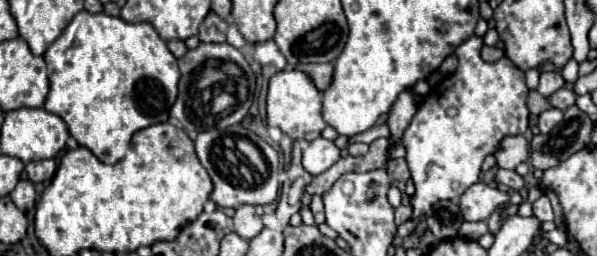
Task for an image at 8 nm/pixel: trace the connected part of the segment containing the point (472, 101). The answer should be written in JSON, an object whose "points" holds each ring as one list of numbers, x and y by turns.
{"points":[[471,37,463,45,457,47,459,67,455,73,447,75,417,107,417,113,413,115,411,125,405,129,403,135,403,147,407,151,407,165,411,171,411,179,415,183,415,195,411,197,413,205,413,217,405,221,399,227,399,235,411,235,417,225,417,217,423,215,427,209,431,209,433,203,443,199,457,199,465,189,469,189,473,183,479,181,481,163,487,155,493,155,497,151,497,145,505,137,523,135,527,131,527,85,525,85,525,73,517,69,507,57,501,57,495,63,485,63,479,55,483,45,483,39]]}

